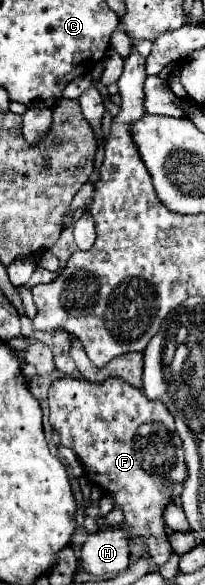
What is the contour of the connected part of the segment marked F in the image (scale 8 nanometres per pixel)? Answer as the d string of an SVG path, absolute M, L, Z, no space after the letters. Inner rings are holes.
M61 378L51 382L49 388L49 420L55 432L59 432L61 444L71 448L81 464L85 466L85 474L91 484L97 484L115 498L115 506L119 506L125 514L125 522L133 534L133 540L143 540L149 548L149 556L157 566L163 566L169 556L169 540L165 534L163 508L171 500L171 490L177 482L185 482L185 458L181 438L175 430L175 420L169 414L167 406L157 400L147 400L145 394L119 378L109 378L105 384L93 384L89 380ZM141 424L153 424L153 436L139 436Z

